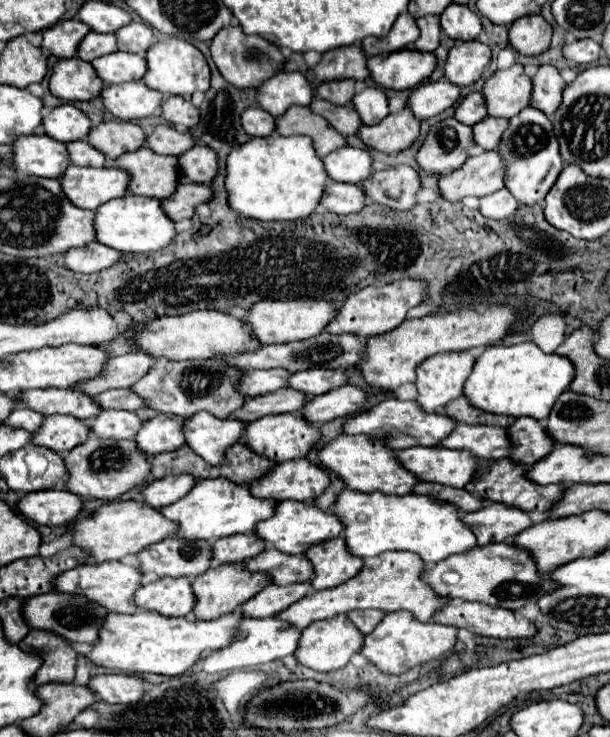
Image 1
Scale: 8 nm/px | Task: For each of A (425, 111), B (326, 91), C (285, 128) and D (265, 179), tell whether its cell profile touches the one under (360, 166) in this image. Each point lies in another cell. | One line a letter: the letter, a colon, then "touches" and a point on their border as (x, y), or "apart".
A: apart
B: apart
C: touches (334, 149)
D: touches (326, 171)

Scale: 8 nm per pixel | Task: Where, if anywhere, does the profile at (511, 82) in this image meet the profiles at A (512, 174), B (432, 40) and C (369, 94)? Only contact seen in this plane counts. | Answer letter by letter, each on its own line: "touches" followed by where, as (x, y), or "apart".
A: touches (520, 111)
B: apart
C: apart

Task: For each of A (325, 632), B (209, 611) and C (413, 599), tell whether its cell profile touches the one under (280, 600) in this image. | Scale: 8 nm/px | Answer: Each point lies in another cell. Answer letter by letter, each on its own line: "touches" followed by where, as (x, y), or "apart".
A: apart
B: touches (255, 595)
C: touches (291, 604)

